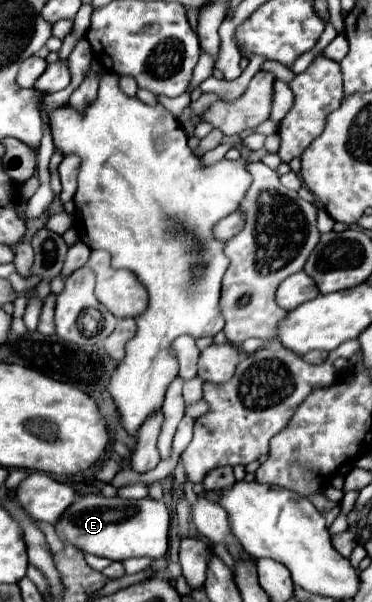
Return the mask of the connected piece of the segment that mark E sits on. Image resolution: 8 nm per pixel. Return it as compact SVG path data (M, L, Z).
M102 495L78 497L56 523L60 537L68 539L86 553L106 557L110 561L126 561L130 557L164 557L168 551L168 527L170 511L162 501L150 497L138 501L120 497L108 499Z

